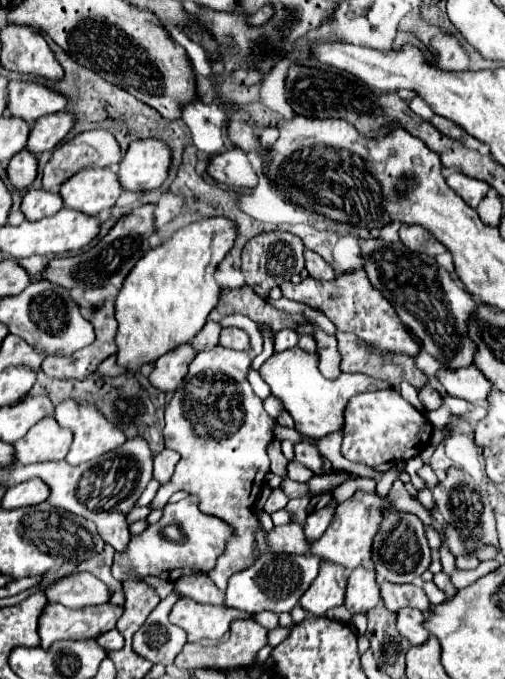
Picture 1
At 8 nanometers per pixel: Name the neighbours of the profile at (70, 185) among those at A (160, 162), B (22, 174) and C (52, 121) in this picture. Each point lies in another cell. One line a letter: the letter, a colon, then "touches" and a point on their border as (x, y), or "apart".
A: touches (118, 181)
B: apart
C: apart

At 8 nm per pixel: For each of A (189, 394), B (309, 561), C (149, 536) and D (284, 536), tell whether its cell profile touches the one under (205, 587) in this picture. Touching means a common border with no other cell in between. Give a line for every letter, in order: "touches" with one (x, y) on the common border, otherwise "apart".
A: touches (215, 584)
B: touches (223, 599)
C: touches (191, 574)
D: apart

